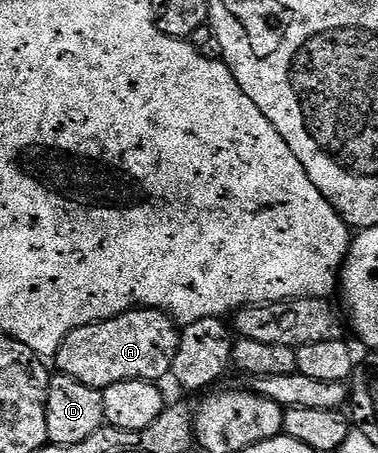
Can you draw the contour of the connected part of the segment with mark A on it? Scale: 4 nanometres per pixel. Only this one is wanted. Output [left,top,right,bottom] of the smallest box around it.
[56,308,180,390]

